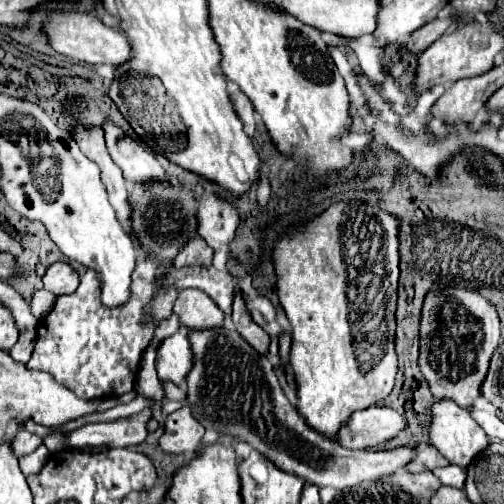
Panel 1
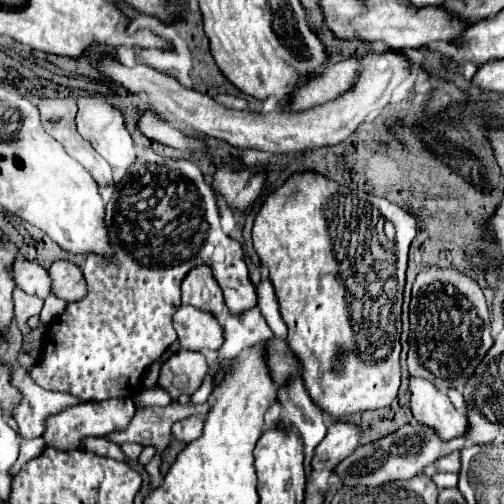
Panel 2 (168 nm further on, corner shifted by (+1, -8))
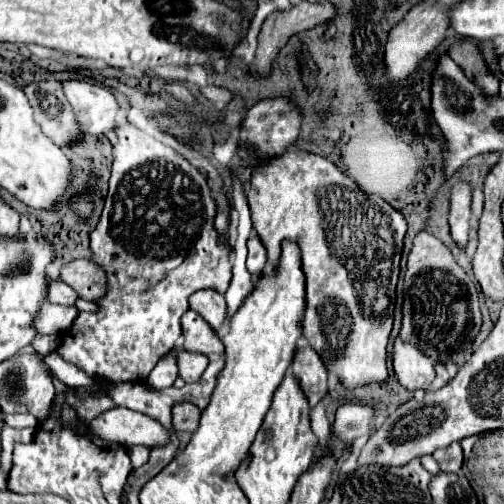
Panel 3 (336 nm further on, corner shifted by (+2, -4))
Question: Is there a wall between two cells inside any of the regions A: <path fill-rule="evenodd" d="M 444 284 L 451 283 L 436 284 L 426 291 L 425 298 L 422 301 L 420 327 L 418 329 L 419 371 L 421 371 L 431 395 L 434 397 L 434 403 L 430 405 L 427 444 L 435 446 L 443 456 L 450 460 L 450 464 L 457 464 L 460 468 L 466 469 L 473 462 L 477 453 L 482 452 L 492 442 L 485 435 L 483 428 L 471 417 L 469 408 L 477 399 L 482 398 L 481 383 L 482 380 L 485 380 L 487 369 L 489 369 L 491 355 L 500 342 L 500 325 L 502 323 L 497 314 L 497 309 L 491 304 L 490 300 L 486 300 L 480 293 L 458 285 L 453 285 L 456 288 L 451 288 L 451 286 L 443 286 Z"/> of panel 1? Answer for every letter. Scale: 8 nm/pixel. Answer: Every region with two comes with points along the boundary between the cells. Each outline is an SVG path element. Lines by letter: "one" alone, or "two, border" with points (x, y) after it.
A: two, border (434, 399), (445, 398), (452, 400), (468, 409)

